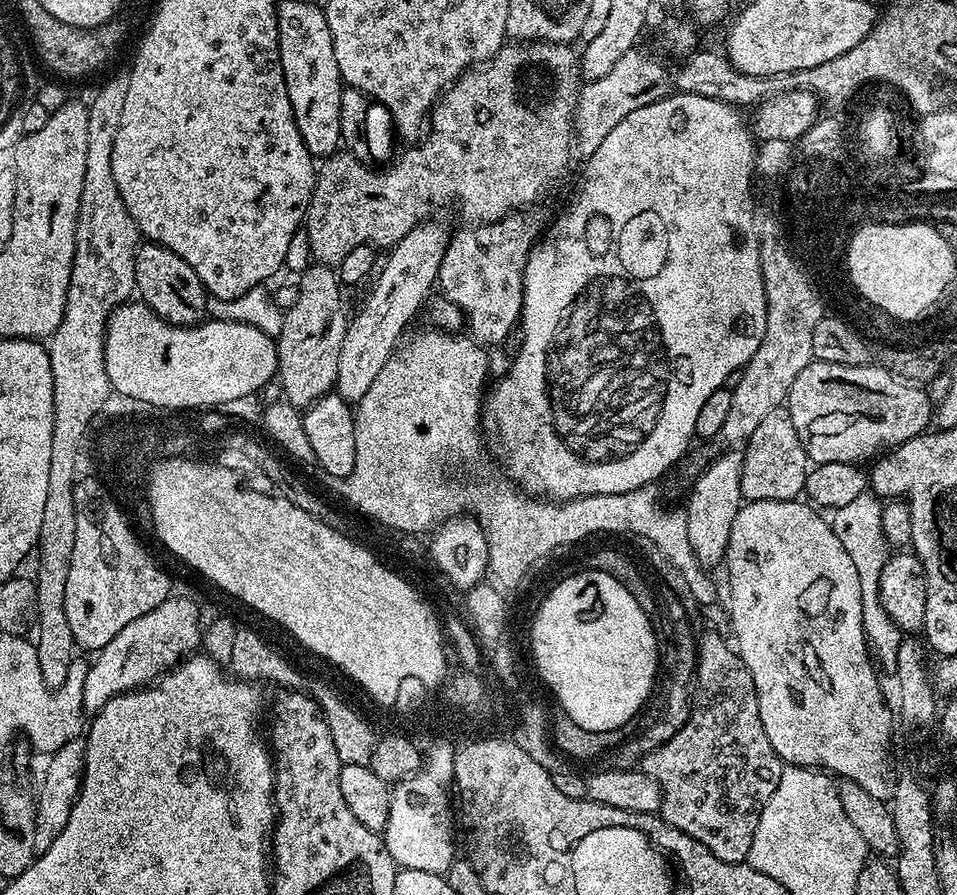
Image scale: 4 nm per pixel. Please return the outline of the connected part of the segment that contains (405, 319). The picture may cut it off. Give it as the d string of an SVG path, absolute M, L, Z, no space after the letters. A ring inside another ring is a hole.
M436 219L423 220L410 230L410 234L406 234L406 238L389 249L389 256L375 277L377 280L364 306L349 321L346 337L342 340L341 357L338 358L338 378L334 389L349 404L359 403L370 390L371 383L378 378L379 371L399 345L404 327L415 318L428 291L437 283L450 231Z

